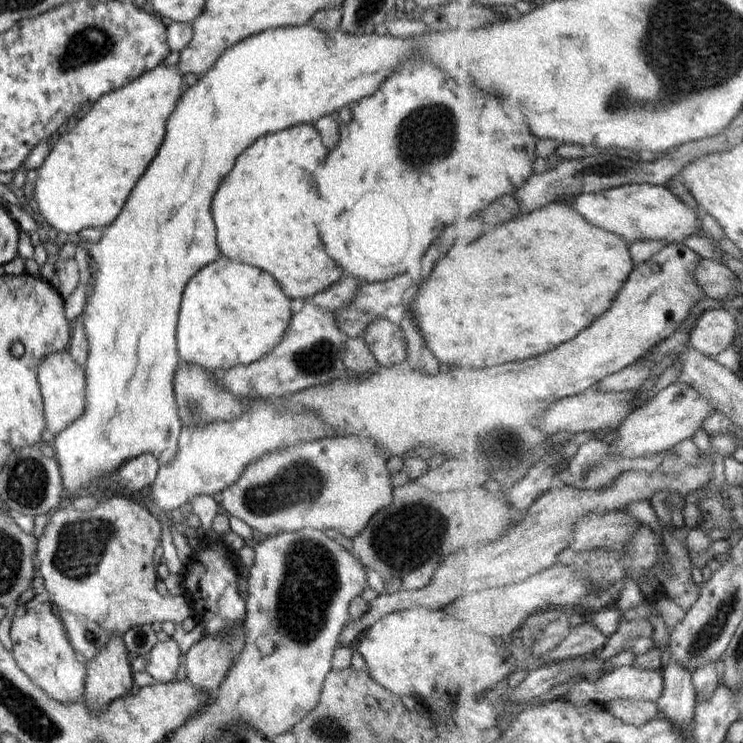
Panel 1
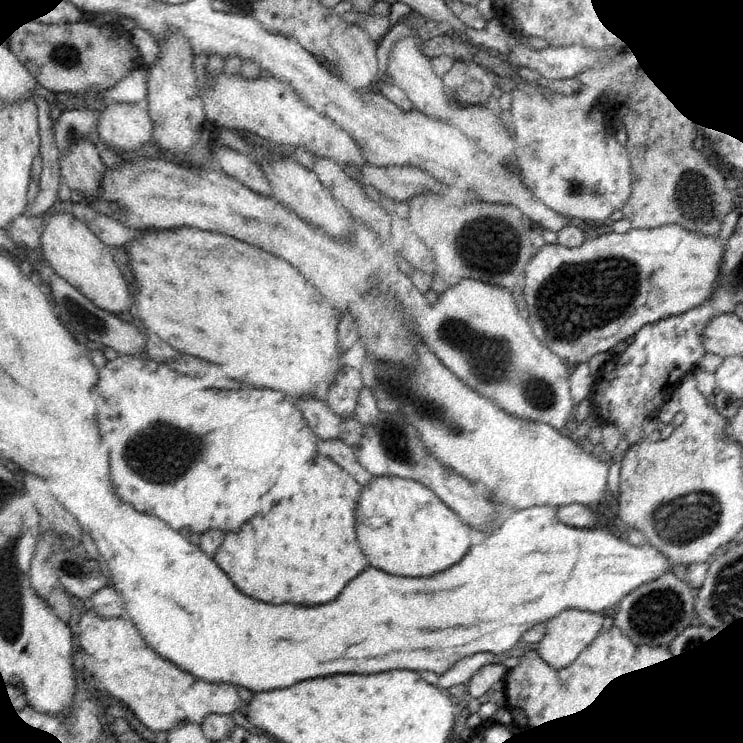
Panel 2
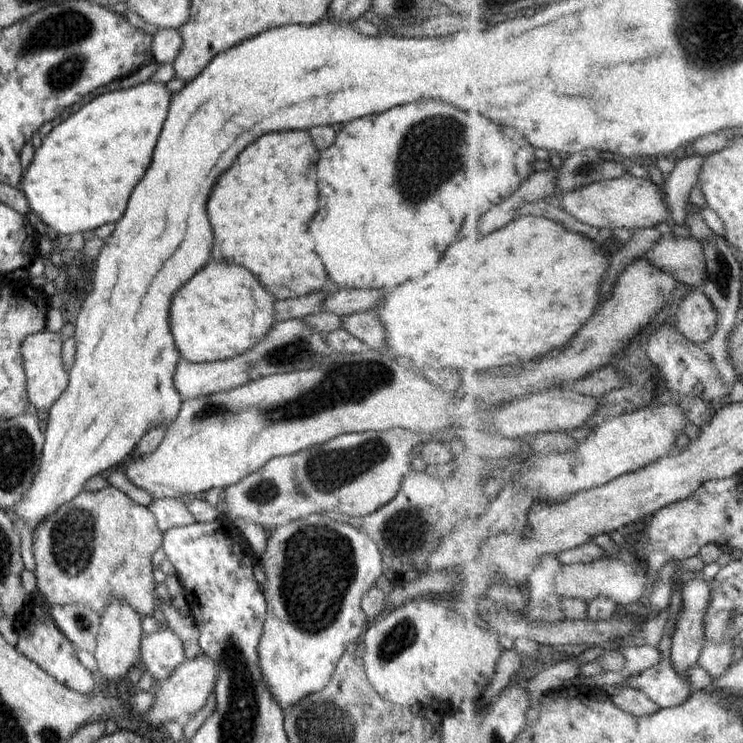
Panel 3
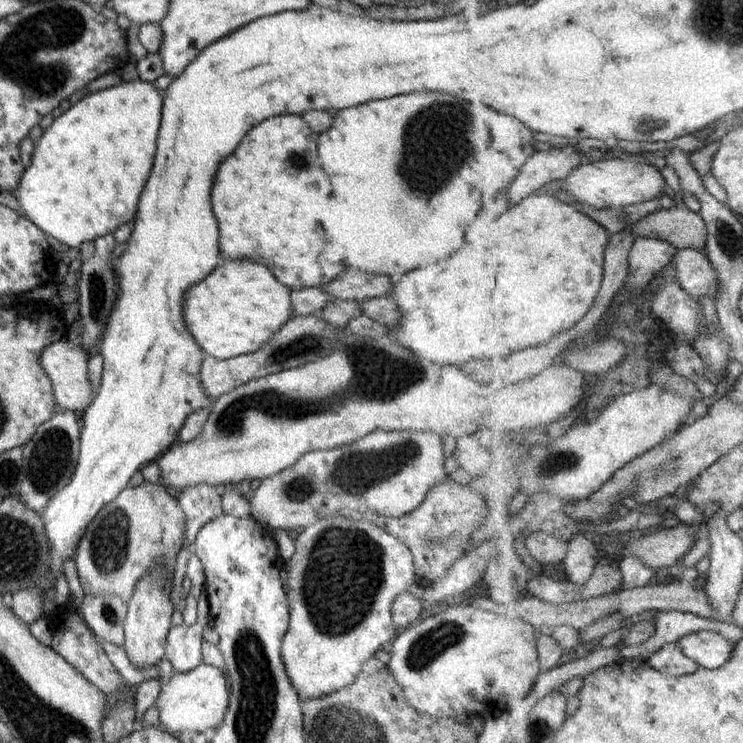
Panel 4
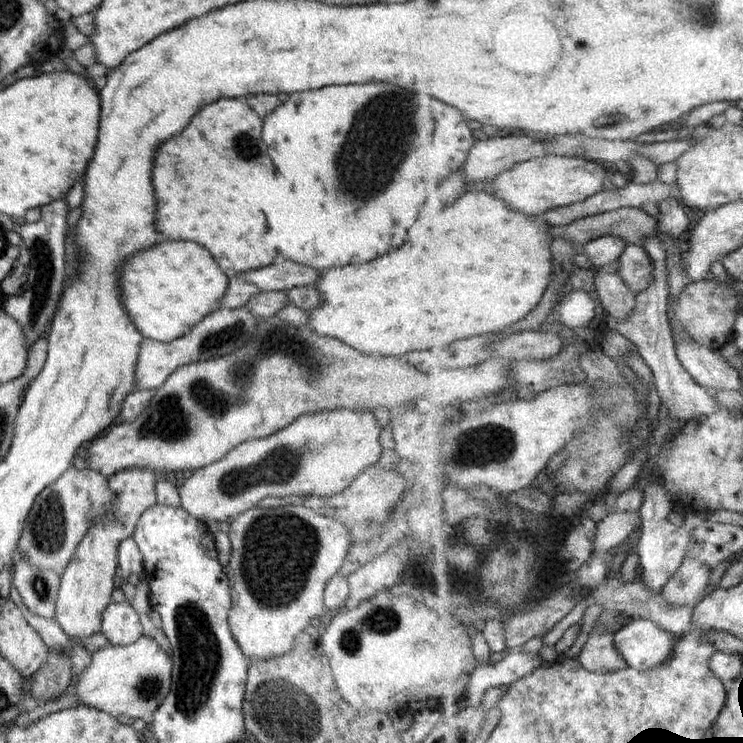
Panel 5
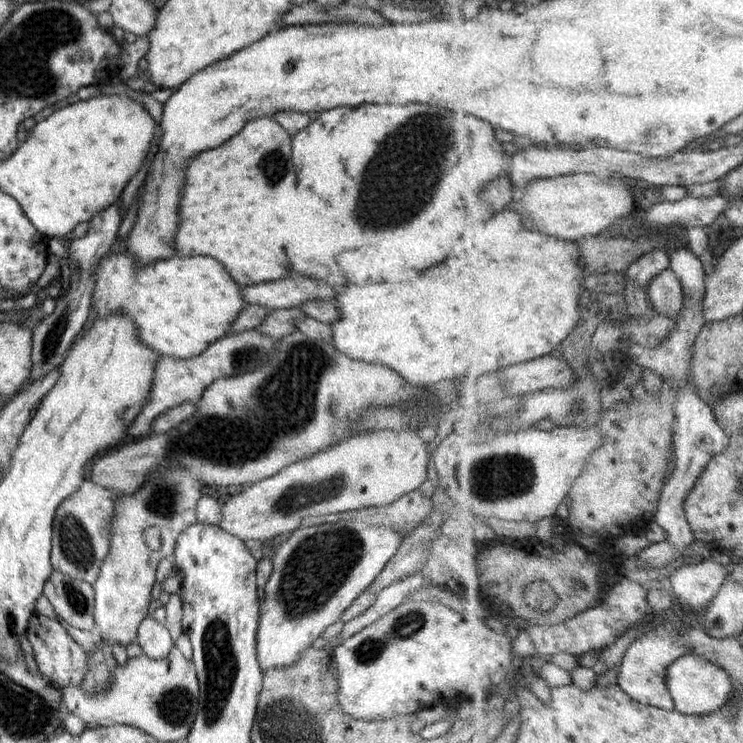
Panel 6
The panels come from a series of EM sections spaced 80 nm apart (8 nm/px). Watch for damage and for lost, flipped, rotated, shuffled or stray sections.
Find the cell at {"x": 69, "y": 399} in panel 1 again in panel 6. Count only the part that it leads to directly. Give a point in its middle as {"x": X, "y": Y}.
{"x": 9, "y": 347}

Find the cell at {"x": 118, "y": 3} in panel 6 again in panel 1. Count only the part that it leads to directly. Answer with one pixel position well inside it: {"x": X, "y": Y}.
{"x": 183, "y": 1}

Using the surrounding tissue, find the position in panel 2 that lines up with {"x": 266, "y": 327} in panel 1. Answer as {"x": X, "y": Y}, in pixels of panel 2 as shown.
{"x": 392, "y": 487}

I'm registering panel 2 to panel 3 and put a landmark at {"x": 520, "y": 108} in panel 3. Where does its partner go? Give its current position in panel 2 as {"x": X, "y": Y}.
{"x": 77, "y": 408}

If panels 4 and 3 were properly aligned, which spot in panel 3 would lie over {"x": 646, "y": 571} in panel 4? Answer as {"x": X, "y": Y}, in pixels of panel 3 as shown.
{"x": 612, "y": 598}

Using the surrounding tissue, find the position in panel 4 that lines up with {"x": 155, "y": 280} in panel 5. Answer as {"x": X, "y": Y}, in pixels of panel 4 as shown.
{"x": 208, "y": 303}

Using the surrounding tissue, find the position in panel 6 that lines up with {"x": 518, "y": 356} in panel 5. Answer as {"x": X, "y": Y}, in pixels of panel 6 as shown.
{"x": 545, "y": 390}

